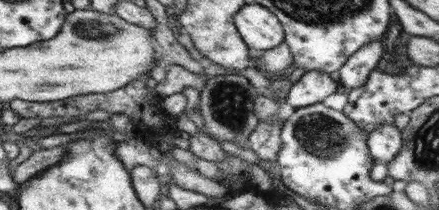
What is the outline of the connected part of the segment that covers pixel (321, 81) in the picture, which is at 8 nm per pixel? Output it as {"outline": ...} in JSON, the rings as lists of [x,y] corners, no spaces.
{"outline":[[[309,71],[288,90],[286,102],[294,109],[322,103],[329,94],[336,92],[338,81],[331,79],[328,72]]]}

